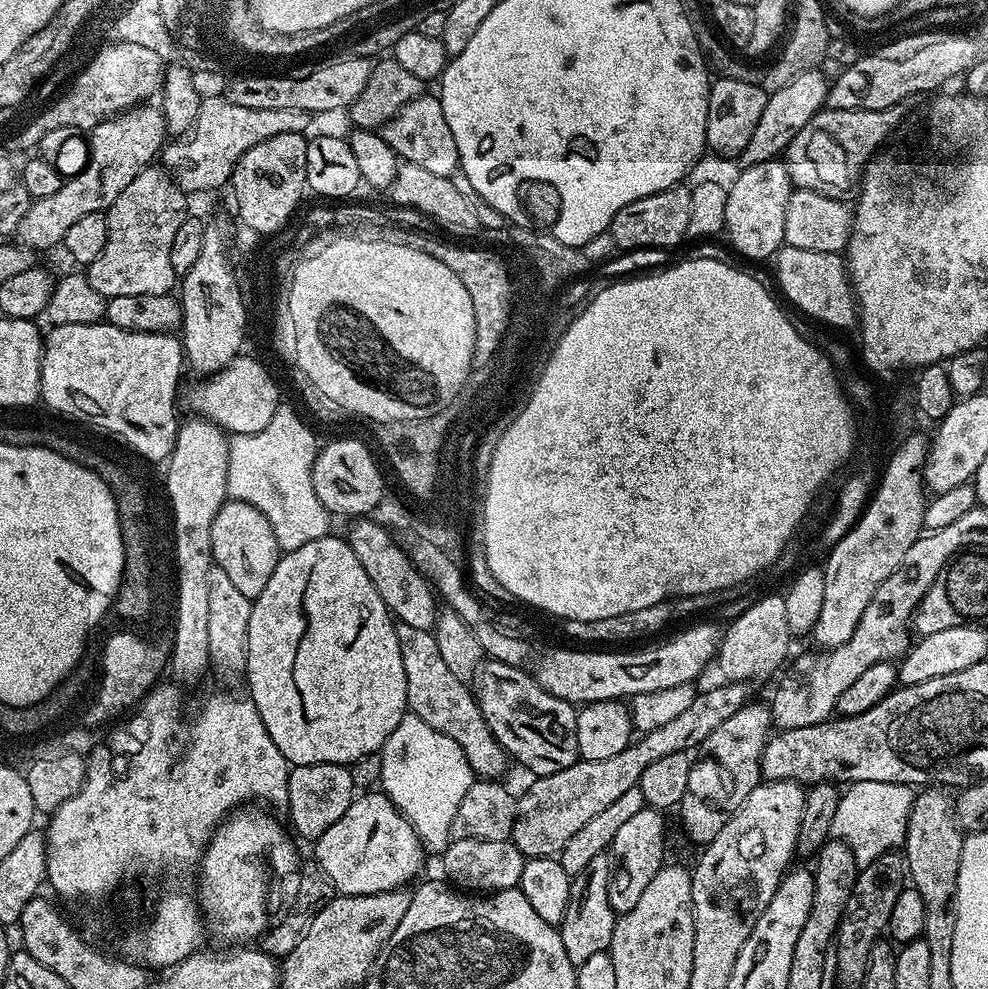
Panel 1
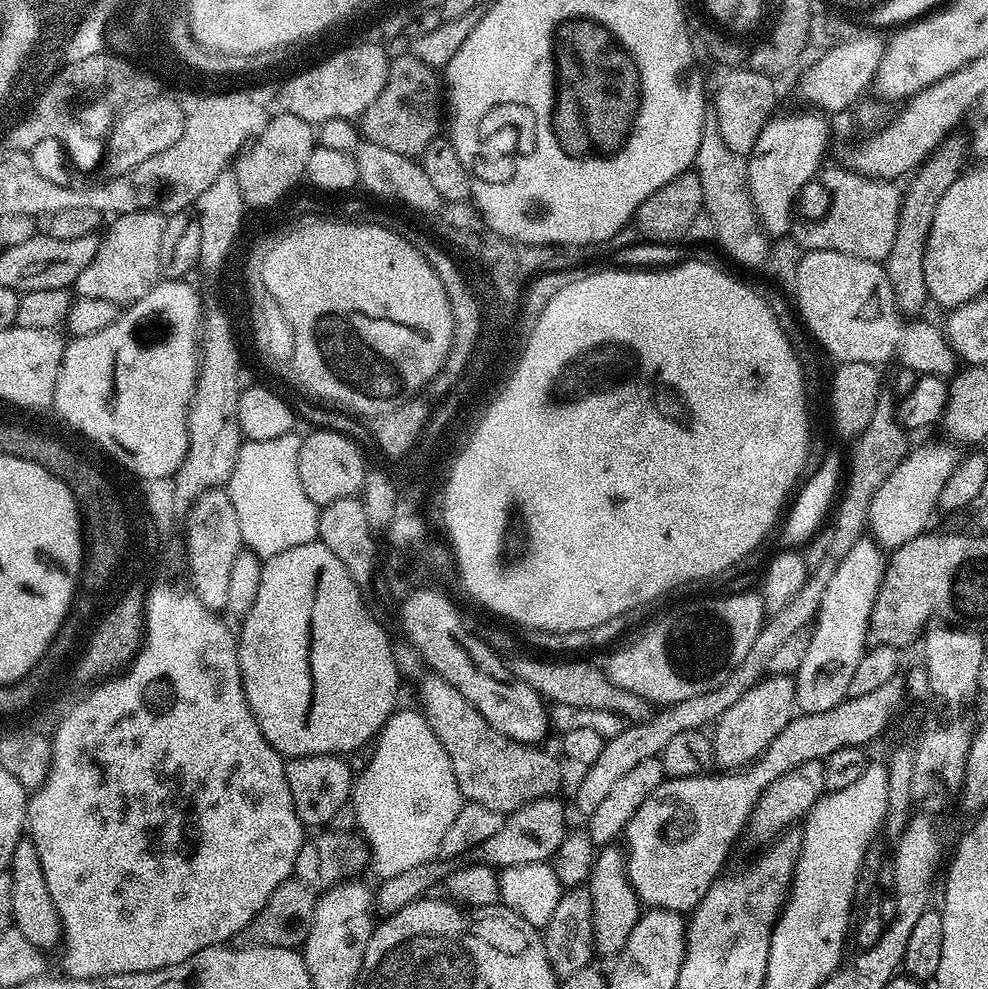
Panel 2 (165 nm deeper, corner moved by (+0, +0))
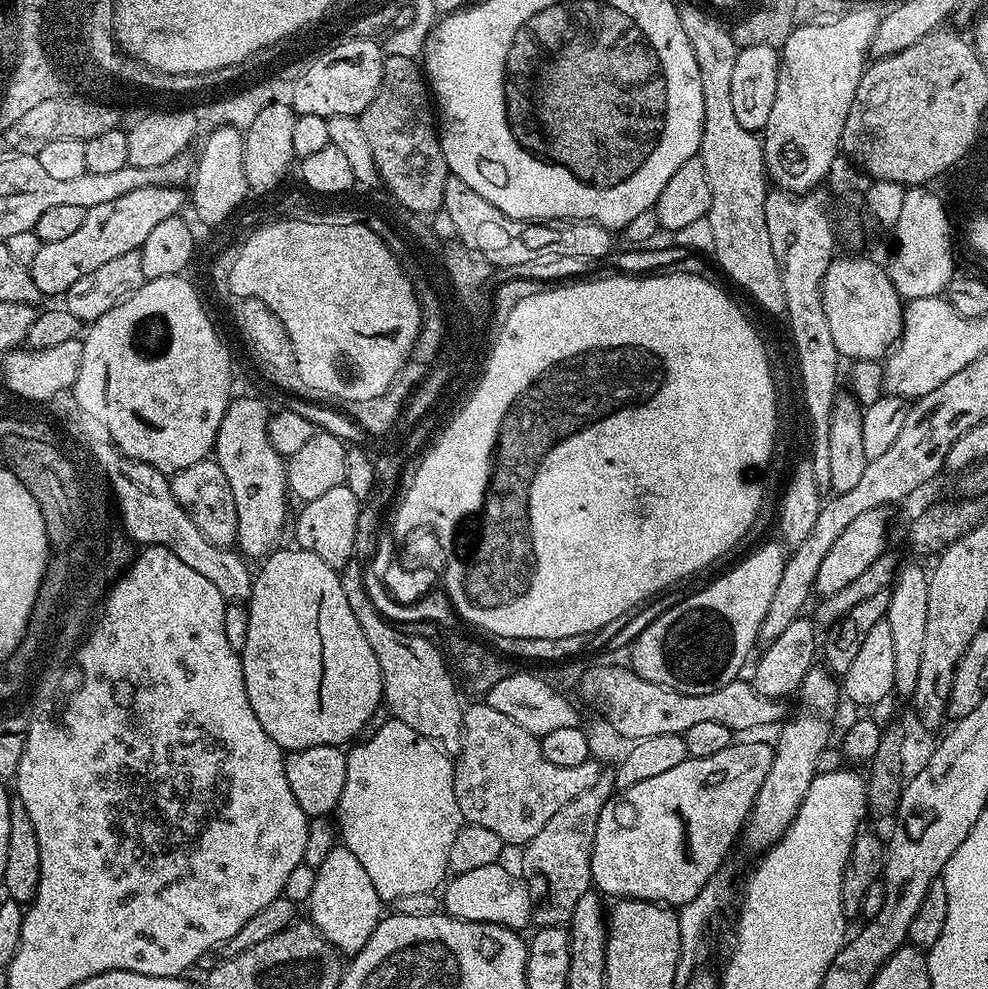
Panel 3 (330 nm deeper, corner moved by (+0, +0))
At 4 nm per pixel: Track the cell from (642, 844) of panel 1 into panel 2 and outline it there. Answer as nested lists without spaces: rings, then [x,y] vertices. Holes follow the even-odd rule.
[[[604,846],[595,853],[592,872],[586,881],[586,887],[592,903],[592,922],[594,924],[595,955],[619,956],[622,946],[626,946],[626,938],[630,938],[630,930],[638,923],[642,915],[642,905],[636,892],[630,886],[628,862],[625,853],[616,846]]]

